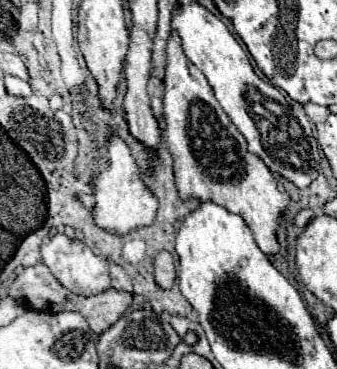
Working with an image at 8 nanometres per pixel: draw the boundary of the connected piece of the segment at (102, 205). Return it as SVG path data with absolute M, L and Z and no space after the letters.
M112 135L110 137L110 143L108 143L108 167L104 171L100 171L100 175L96 177L94 181L94 187L96 187L96 203L94 203L94 219L96 219L96 225L102 227L102 229L110 229L110 231L116 231L118 235L126 235L138 227L144 227L144 225L150 225L156 217L156 209L158 209L158 201L156 197L144 187L144 183L140 181L138 177L138 167L130 155L130 149L128 145Z

